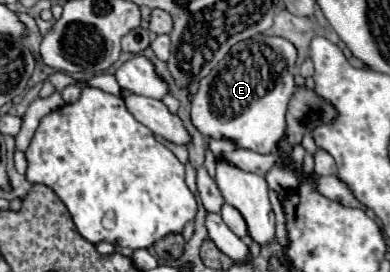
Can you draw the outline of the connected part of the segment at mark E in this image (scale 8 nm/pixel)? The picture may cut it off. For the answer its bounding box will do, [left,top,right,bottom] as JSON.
[191,34,297,154]

